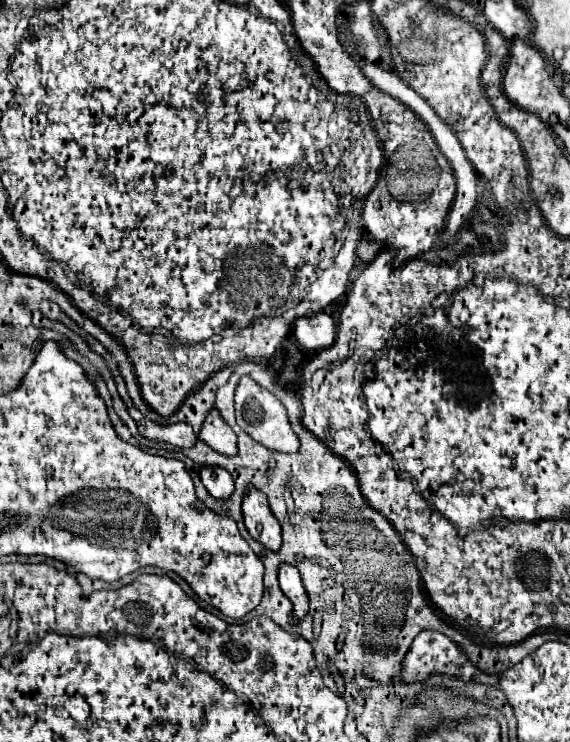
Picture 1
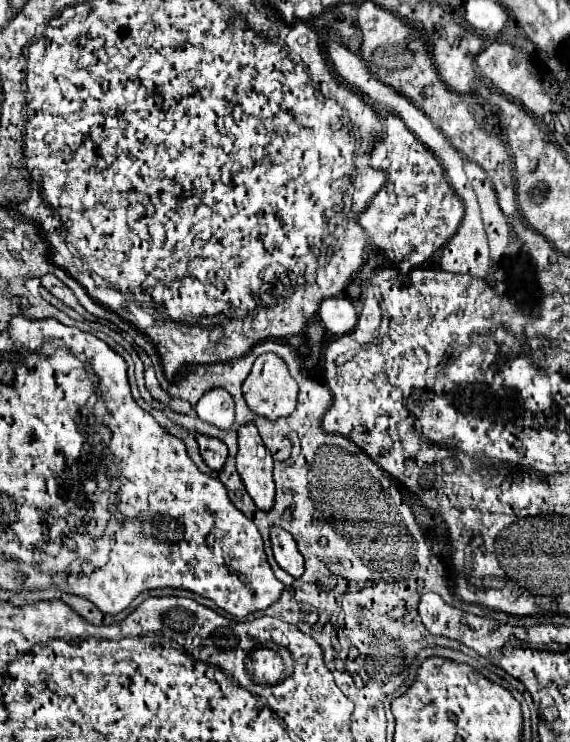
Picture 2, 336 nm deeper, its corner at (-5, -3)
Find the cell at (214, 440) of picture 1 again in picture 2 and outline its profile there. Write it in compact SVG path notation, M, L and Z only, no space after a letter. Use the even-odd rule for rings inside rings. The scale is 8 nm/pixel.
M225 389L207 391L195 405L195 411L203 421L219 429L231 429L233 425L233 397Z

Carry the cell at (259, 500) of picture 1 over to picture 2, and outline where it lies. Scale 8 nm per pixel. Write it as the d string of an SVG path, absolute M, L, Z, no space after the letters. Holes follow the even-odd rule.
M255 423L239 425L239 453L237 453L237 473L255 505L261 511L269 511L275 501L273 483L273 457L263 445Z

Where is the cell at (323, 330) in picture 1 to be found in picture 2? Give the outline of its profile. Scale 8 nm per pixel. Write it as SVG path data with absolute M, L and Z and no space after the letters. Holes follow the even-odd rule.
M331 297L321 303L319 317L333 335L349 333L357 323L357 311L349 297Z

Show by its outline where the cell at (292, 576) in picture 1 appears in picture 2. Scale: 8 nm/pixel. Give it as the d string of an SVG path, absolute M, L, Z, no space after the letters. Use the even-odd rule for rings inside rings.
M271 527L269 535L271 535L273 555L279 567L285 569L293 577L301 577L303 575L303 555L299 553L293 535L281 527Z

